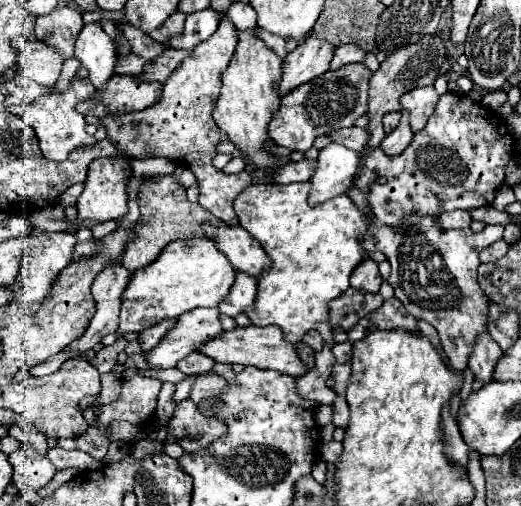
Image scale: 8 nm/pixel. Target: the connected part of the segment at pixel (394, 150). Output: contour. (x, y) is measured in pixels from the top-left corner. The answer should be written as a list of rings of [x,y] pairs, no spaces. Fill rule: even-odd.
[[[402,112],[400,124],[394,128],[392,134],[388,134],[388,136],[382,140],[380,148],[384,150],[386,156],[400,156],[402,150],[406,150],[406,146],[410,144],[412,136],[414,136],[414,134],[412,134],[412,130],[410,130],[410,122],[406,120],[406,112]]]

